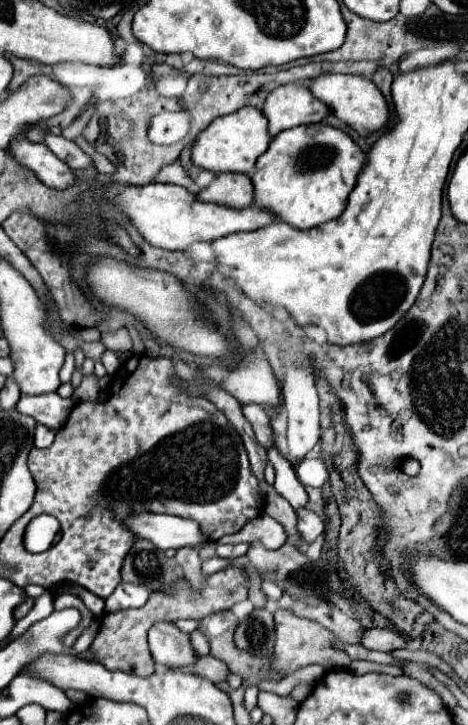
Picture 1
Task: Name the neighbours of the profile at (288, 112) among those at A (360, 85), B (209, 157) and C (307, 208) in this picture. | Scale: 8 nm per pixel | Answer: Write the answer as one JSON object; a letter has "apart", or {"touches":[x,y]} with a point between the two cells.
{"A":{"touches":[316,97]},"B":{"touches":[267,122]},"C":{"touches":[295,126]}}

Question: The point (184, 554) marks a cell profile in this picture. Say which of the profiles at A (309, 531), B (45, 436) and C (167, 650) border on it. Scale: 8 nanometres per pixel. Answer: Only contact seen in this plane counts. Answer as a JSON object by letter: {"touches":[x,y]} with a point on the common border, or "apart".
{"A":"apart","B":"apart","C":"apart"}

